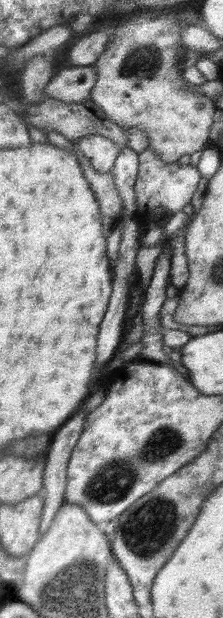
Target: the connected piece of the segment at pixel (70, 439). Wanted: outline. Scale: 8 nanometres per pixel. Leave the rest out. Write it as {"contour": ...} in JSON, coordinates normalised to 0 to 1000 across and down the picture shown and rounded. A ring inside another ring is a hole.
{"contour":[[[354,667],[327,673],[274,696],[256,696],[206,731],[206,749],[193,762],[197,820],[184,841],[170,848],[179,867],[211,861],[224,846],[256,827],[291,812],[296,757],[314,743],[323,725],[372,696],[386,673]]]}

